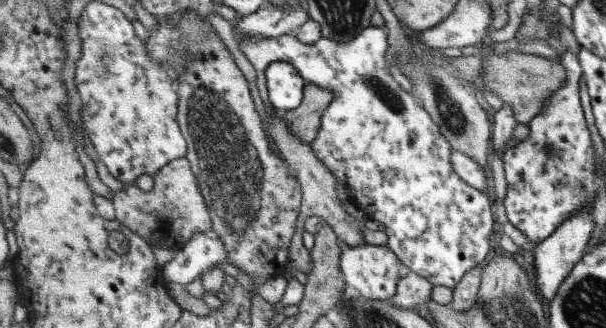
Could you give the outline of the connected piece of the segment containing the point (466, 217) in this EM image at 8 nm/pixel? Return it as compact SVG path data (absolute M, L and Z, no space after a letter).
M370 25L359 36L346 42L323 36L317 42L307 44L293 33L281 37L251 35L241 41L240 49L253 65L255 86L269 113L272 113L273 105L268 97L266 71L269 64L276 61L288 61L296 66L306 83L329 89L335 95L325 112L324 125L311 143L313 150L325 165L329 165L338 183L346 186L359 211L383 223L389 236L387 245L410 271L429 279L435 286L455 289L467 272L487 259L491 253L491 237L495 233L492 198L487 197L487 191L483 193L461 178L453 168L455 149L452 142L431 119L432 114L427 113L421 101L392 73L387 59L389 43L385 26Z

